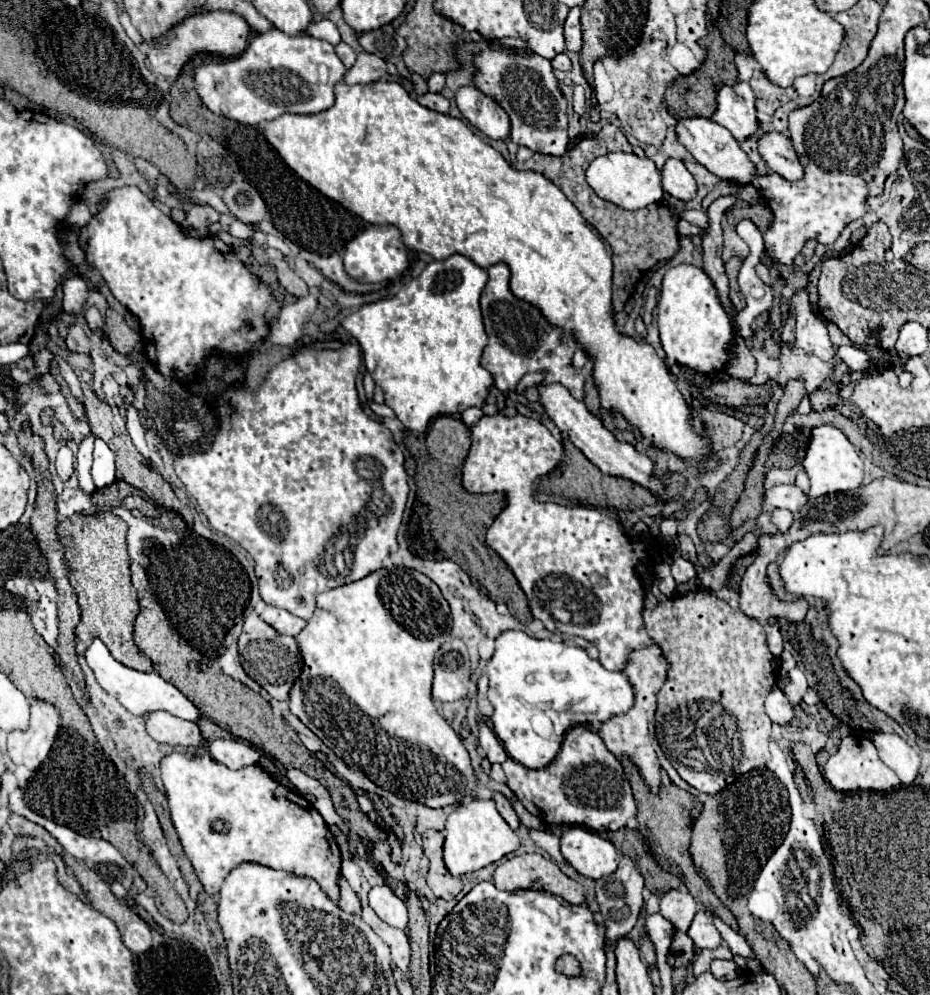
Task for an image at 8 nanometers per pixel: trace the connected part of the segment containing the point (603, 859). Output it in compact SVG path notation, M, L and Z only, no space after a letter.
M581 826L561 836L561 854L579 874L593 880L613 874L619 862L619 852L609 840Z

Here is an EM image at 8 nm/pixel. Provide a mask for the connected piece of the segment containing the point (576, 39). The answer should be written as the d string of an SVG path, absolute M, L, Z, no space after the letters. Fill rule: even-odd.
M571 8L569 16L564 23L564 37L566 49L571 52L581 50L581 24L579 24L579 12L581 8Z

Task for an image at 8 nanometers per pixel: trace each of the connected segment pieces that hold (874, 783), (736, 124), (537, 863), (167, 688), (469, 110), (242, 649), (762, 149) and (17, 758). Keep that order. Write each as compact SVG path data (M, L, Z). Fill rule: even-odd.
M843 736L841 738L839 750L829 756L829 760L823 768L823 776L825 776L825 780L829 780L829 784L835 790L841 790L841 792L855 792L855 790L889 792L889 790L899 788L899 784L901 784L897 774L881 762L873 742L869 738L859 738L859 736Z
M747 82L721 86L717 90L717 108L711 116L717 124L725 126L735 140L745 140L757 130L755 94Z
M525 854L511 856L503 860L495 874L493 884L499 890L517 890L517 888L533 888L533 890L549 890L557 896L563 896L571 904L583 904L585 892L581 884L565 876L559 866L541 854Z
M93 638L93 642L85 650L85 660L87 660L87 666L93 670L99 686L107 694L115 696L131 714L143 716L153 710L167 710L173 716L179 716L179 718L191 720L191 722L201 718L201 712L195 708L195 704L187 696L183 696L171 682L163 680L157 672L139 672L139 670L133 670L133 668L117 662L99 638Z
M475 86L459 88L457 106L461 114L485 136L493 140L505 140L509 136L511 124L507 112L493 100L479 92Z
M249 614L243 624L243 632L239 638L239 654L243 670L265 688L275 700L289 700L291 686L299 678L299 646L291 636L279 634L275 628L265 624L257 614Z
M767 132L759 138L757 150L765 160L767 168L781 174L787 180L799 180L803 176L803 168L795 156L787 132Z
M31 700L31 718L27 730L11 730L7 734L7 752L15 764L23 764L31 770L41 764L59 730L59 712L51 702Z

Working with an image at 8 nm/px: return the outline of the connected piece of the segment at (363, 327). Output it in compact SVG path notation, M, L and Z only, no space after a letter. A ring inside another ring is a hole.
M453 254L451 258L443 260L443 262L431 262L427 264L427 268L417 276L413 278L405 290L401 290L397 296L393 298L387 298L387 300L379 300L379 302L373 302L373 304L365 304L361 306L357 312L349 314L345 320L343 320L343 328L359 342L361 346L361 352L363 352L363 362L365 362L365 368L369 370L369 374L373 376L375 384L383 390L385 394L385 404L389 408L393 408L395 416L401 420L401 424L405 428L409 428L411 432L425 432L429 422L439 414L439 416L453 416L453 414L461 414L463 410L471 408L471 406L477 406L481 408L485 404L485 400L489 398L489 390L493 386L493 376L481 366L481 354L483 354L483 348L487 346L487 334L485 334L485 328L483 328L483 318L481 318L481 310L479 310L479 296L481 296L481 290L483 286L487 284L487 272L483 268L479 268L477 264L473 264L469 258L461 256L461 254Z

